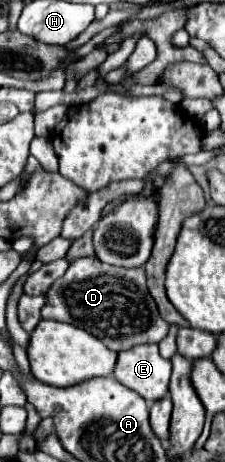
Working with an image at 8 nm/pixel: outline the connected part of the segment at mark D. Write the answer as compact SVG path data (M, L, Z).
M81 257L71 261L67 273L51 285L45 297L47 305L41 311L43 319L63 321L85 329L115 353L143 343L159 343L169 331L169 323L159 315L159 309L147 291L145 271L141 267L119 269L105 265L97 257Z

